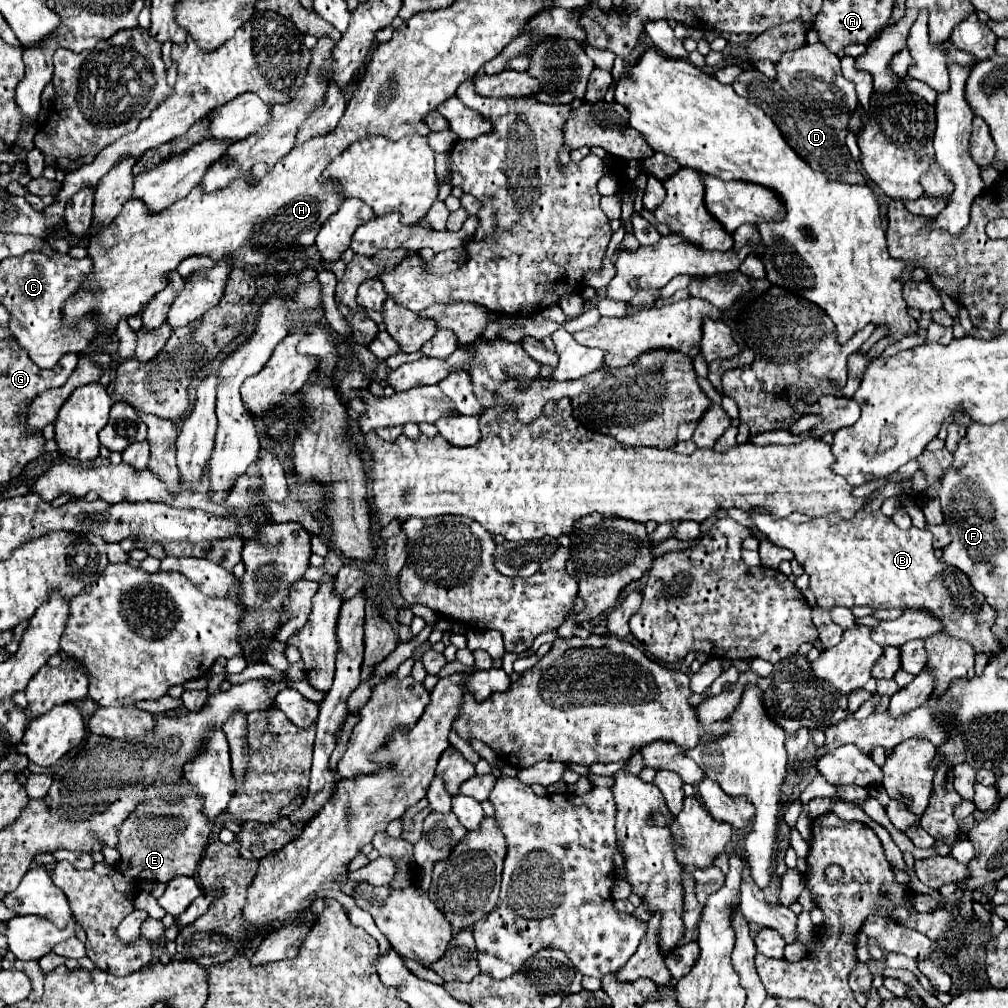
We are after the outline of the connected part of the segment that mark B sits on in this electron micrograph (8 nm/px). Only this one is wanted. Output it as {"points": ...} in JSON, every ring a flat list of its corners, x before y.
{"points":[[750,511,758,531,762,531,774,545,794,551,796,561,810,575,810,591,816,595,818,607,812,607,812,621,818,627,824,647,840,643,842,629,826,615,836,605,842,607,872,607,872,609,904,609,904,611,928,611,942,621,942,633,964,639,972,645,974,653,986,653,988,657,1000,655,1002,645,992,635,996,611,986,603,986,597,970,589,970,583,944,581,948,575,956,575,946,563,940,563,934,555,932,533,928,529,910,527,902,531,882,511,858,511,854,519,838,519,838,515,816,517,802,525,794,525,788,519,774,519,768,511]]}

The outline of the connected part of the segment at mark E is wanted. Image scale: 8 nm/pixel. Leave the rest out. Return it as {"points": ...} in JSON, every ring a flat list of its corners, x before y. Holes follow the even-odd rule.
{"points":[[170,769,160,781,168,785,154,785,154,791,146,791,144,803,140,803,122,823,118,831,120,861,108,875,98,875,92,869,77,870,67,861,56,862,50,873,54,885,64,891,74,919,78,919,88,935,84,943,86,957,106,973,130,975,132,971,150,965,154,959,152,943,146,937,138,937,130,943,124,943,118,937,118,925,134,911,134,899,142,893,140,881,168,883,178,875,192,877,206,853,210,823,206,823,206,815,202,815,202,799,198,799,198,791,184,781,182,771],[178,779,180,785,176,785]]}

